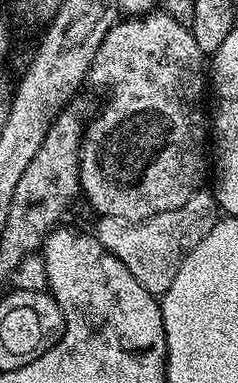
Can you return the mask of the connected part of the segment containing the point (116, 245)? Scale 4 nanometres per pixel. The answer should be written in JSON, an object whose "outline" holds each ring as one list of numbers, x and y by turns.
{"outline":[[212,191,196,192,183,206,175,210,167,210,163,214,155,214,149,220,130,222,116,220,114,216,101,216,98,219,95,235,97,241,103,245,131,274,135,274,135,282,147,289,152,296,164,296,165,291,175,282,175,274,179,274,179,266,185,261,185,255,207,234,211,234,211,226,219,218,217,200]]}

